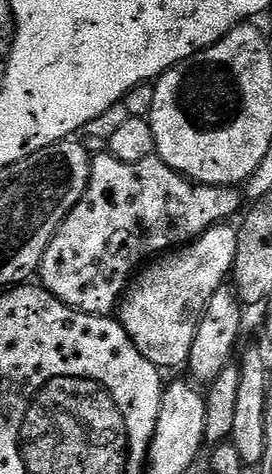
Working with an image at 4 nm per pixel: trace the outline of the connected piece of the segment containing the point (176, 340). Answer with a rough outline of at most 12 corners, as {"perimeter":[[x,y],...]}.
{"perimeter":[[213,224],[131,279],[117,319],[160,370],[189,361],[198,317],[234,271]]}

